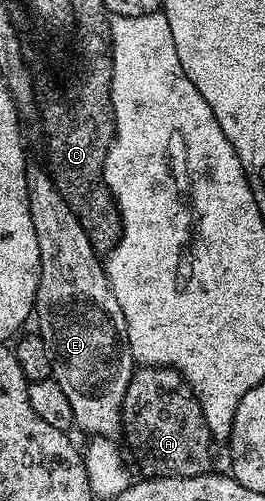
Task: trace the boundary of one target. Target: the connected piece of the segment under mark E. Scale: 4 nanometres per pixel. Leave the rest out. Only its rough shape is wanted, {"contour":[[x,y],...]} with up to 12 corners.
{"contour":[[27,168],[36,332],[74,425],[110,439],[136,368],[80,219]]}

